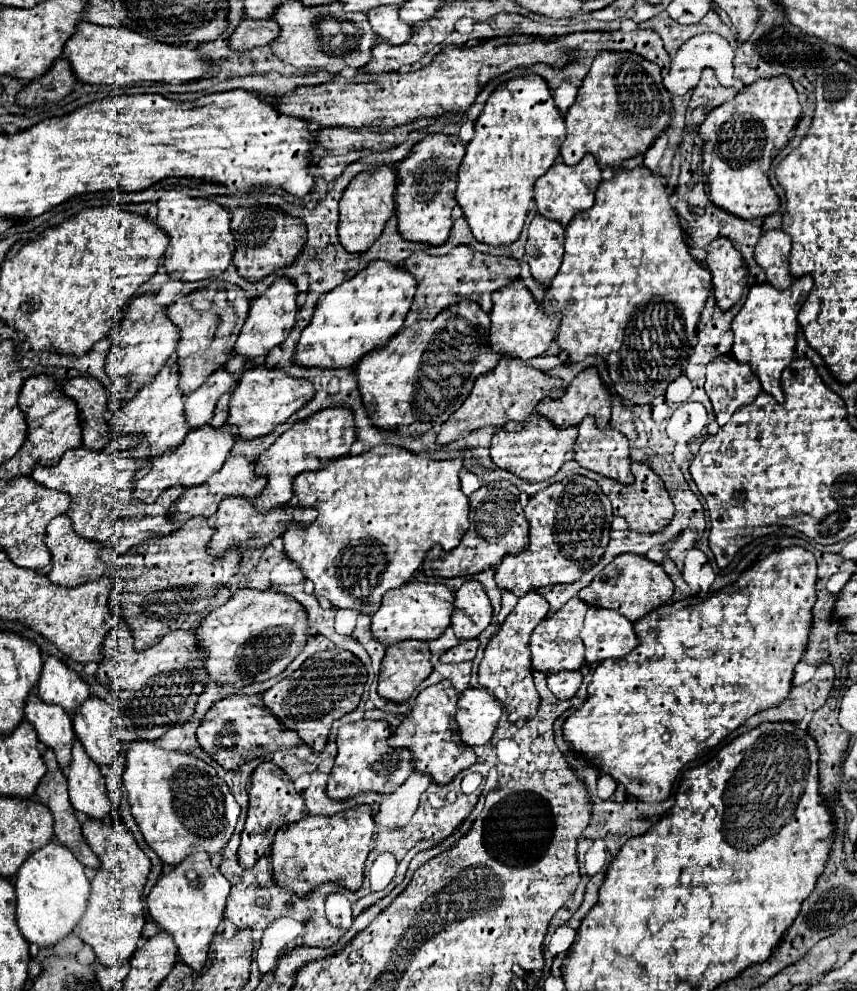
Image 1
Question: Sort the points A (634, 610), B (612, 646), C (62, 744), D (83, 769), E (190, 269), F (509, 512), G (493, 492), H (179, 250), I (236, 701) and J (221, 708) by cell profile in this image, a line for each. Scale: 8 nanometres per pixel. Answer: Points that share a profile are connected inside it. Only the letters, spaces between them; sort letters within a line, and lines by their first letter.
A
B
C
D
E H
F G
I J

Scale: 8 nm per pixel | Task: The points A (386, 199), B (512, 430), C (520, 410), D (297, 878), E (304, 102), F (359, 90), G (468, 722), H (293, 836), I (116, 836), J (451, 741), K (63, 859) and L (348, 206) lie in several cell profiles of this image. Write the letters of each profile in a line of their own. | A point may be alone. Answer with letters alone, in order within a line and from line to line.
A L
B
C
D H
E F
G
I
J
K

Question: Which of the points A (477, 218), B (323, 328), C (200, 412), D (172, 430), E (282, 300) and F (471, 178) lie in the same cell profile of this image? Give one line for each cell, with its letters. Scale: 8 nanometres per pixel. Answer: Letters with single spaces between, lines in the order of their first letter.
A F
B
C
D
E

